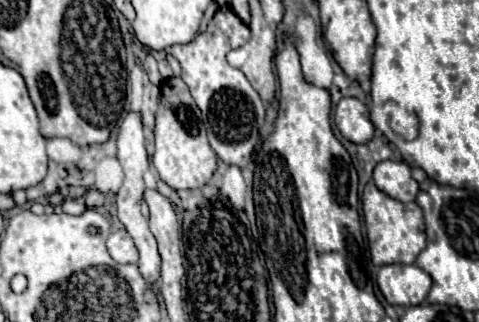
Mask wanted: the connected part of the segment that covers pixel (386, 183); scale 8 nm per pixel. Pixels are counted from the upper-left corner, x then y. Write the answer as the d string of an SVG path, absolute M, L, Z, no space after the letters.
M386 160L374 168L374 184L394 200L412 202L418 194L418 182L410 174L410 166L404 162Z

